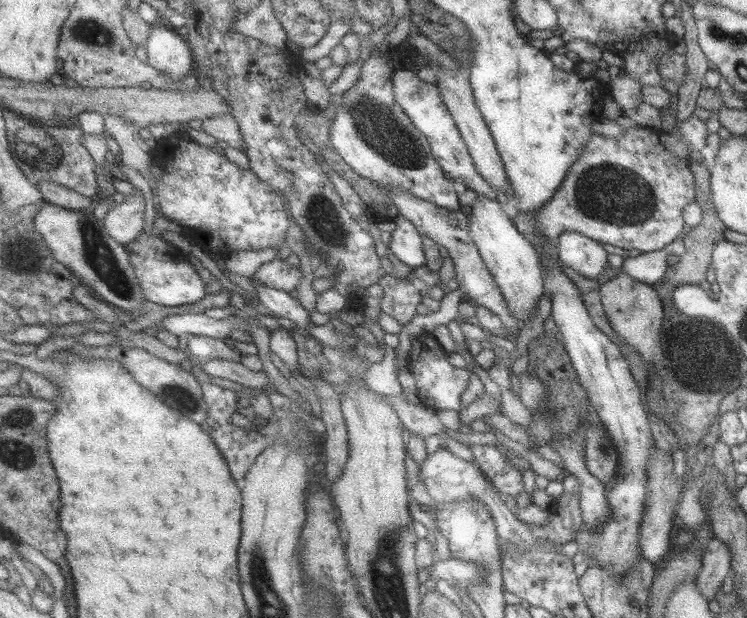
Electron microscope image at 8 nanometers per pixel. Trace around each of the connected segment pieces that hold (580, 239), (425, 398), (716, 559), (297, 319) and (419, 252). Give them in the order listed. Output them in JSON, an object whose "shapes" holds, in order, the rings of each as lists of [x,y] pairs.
{"shapes":[[[[578,232],[558,236],[558,256],[580,275],[597,280],[607,264],[607,253],[599,242]]],[[[433,332],[427,334],[427,342],[416,342],[412,340],[411,354],[408,358],[411,363],[410,371],[416,380],[418,397],[425,405],[441,410],[454,410],[457,413],[463,412],[465,408],[461,405],[461,396],[469,386],[471,374],[467,368],[455,368],[448,358],[448,351],[439,344]]],[[[712,538],[700,558],[701,566],[694,583],[707,602],[715,599],[715,591],[730,570],[729,555],[725,544]]],[[[253,276],[258,300],[287,324],[297,325],[303,329],[312,327],[309,320],[309,312],[301,306],[301,302],[293,298],[289,292],[283,289],[273,288]]],[[[403,215],[395,220],[396,229],[391,233],[389,248],[401,262],[409,266],[425,266],[427,264],[424,236],[417,227]]]]}

